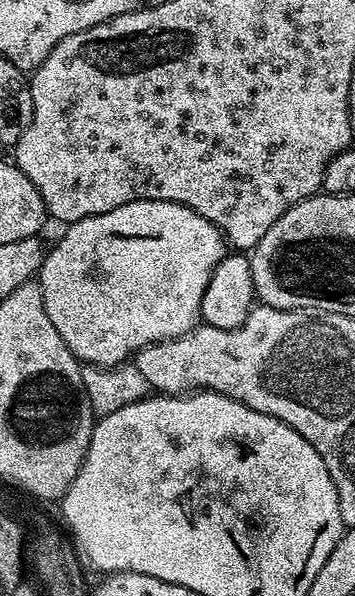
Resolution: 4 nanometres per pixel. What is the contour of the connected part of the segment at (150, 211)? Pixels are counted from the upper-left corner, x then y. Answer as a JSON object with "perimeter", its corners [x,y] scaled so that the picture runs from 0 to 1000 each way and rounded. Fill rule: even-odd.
{"perimeter":[[[377,336],[352,346],[330,346],[330,352],[228,366],[211,376],[186,378],[175,386],[180,388],[177,398],[146,416],[141,411],[138,421],[121,431],[121,445],[110,448],[104,458],[104,473],[115,480],[127,500],[127,527],[138,527],[138,540],[149,540],[149,547],[161,547],[161,560],[172,560],[183,581],[194,581],[194,587],[211,596],[214,604],[237,612],[315,617],[349,609],[392,586],[456,570],[493,570],[501,564],[518,564],[524,557],[535,557],[563,542],[561,515],[583,468],[617,443],[623,424],[631,421],[631,418],[625,419],[628,409],[634,416],[634,403],[617,384],[600,381],[577,366],[566,366],[566,359],[532,352],[532,346],[473,336]]]}

